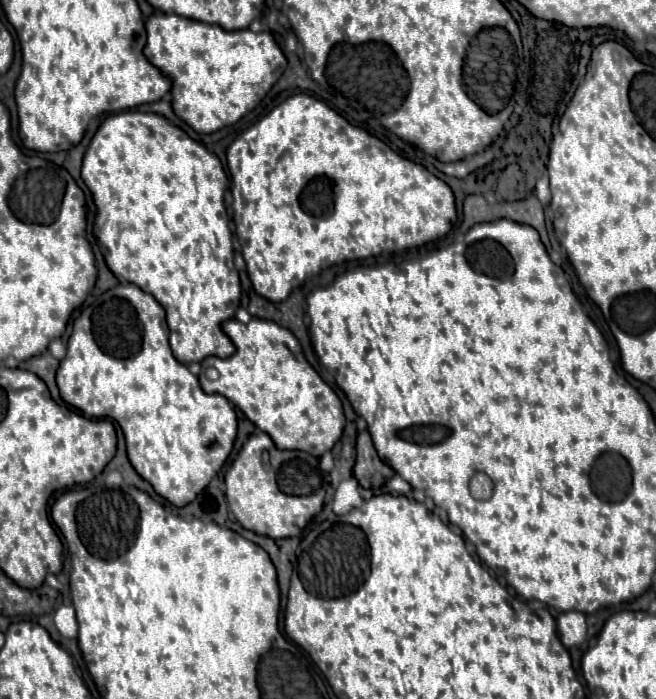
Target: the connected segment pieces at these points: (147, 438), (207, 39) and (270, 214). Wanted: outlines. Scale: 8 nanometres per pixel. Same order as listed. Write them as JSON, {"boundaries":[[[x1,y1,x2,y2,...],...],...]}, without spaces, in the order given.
{"boundaries":[[[132,283,116,285,114,289,102,293,74,319,68,351,60,361,56,383,60,397,86,417,112,419,120,425,132,467,174,507,186,507,192,503,196,495,200,495,216,477,232,451,238,427,234,407,222,395,206,395,200,389,198,377,174,359,162,305]],[[154,13,146,21,146,35,146,59,172,81,172,109,196,133,234,125,264,99,286,69,286,57,266,31,224,31,176,13]],[[298,93,298,95,288,97,274,111,270,111,264,119,260,119,256,125,252,125,252,127,245,130,228,147,226,163,228,163,230,177,232,177,232,197,234,197,234,201,232,201,232,211,234,211,232,221,236,225,236,239,242,247,242,257,246,261,246,271,248,271,248,277,254,285,254,291,260,297,264,297,272,303,284,301,296,285,310,279,312,275,318,275,322,269,326,269,330,265,338,265,338,263,344,263,344,261,366,259,366,257,372,257,372,255,380,255,384,251,398,253,398,251,406,251,406,249,412,249,412,247,420,247,424,243,430,243,430,241,446,235,450,231,452,223,456,221,454,195,452,195,450,187,444,181,434,177,422,165,416,165,412,161,402,159,386,143,382,143,376,137,368,135,366,131,350,125,344,117,340,117,328,105,324,105,322,101,318,101,318,99,314,99,306,93]]]}

